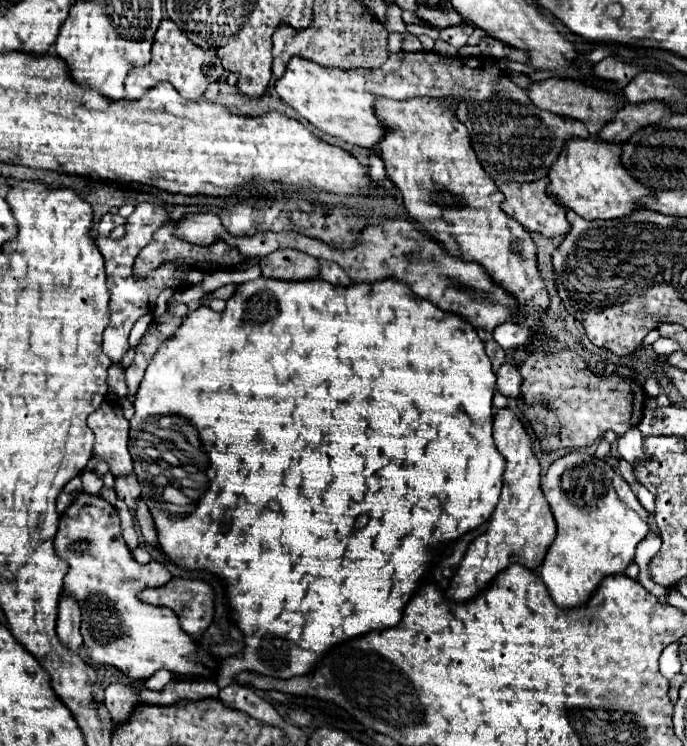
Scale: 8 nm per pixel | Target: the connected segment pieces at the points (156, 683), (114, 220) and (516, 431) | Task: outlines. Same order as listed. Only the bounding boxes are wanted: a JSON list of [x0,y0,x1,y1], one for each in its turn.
[[146,670,170,690],[98,214,126,236],[446,408,556,602]]

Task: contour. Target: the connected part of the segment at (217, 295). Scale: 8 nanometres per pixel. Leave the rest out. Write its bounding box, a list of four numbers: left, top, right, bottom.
[201,284,237,306]

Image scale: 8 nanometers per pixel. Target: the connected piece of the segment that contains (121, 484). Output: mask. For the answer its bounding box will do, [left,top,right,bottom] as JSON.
[116,474,140,510]

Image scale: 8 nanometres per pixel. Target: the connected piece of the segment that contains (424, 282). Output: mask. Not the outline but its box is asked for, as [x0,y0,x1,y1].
[230,218,516,332]

